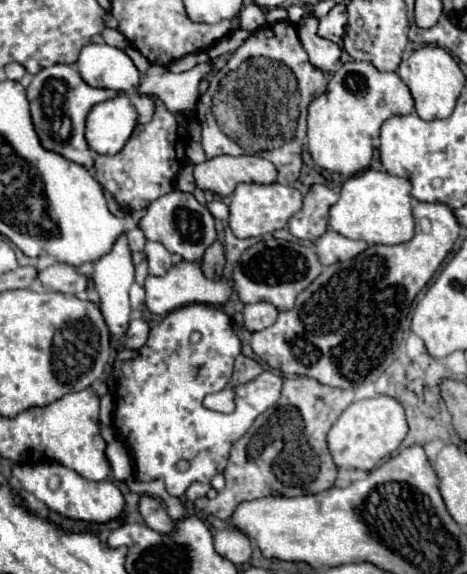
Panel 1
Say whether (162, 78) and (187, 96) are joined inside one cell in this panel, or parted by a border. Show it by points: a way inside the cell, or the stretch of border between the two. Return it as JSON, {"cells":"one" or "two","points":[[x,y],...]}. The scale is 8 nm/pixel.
{"cells":"one","points":[[175,85]]}

